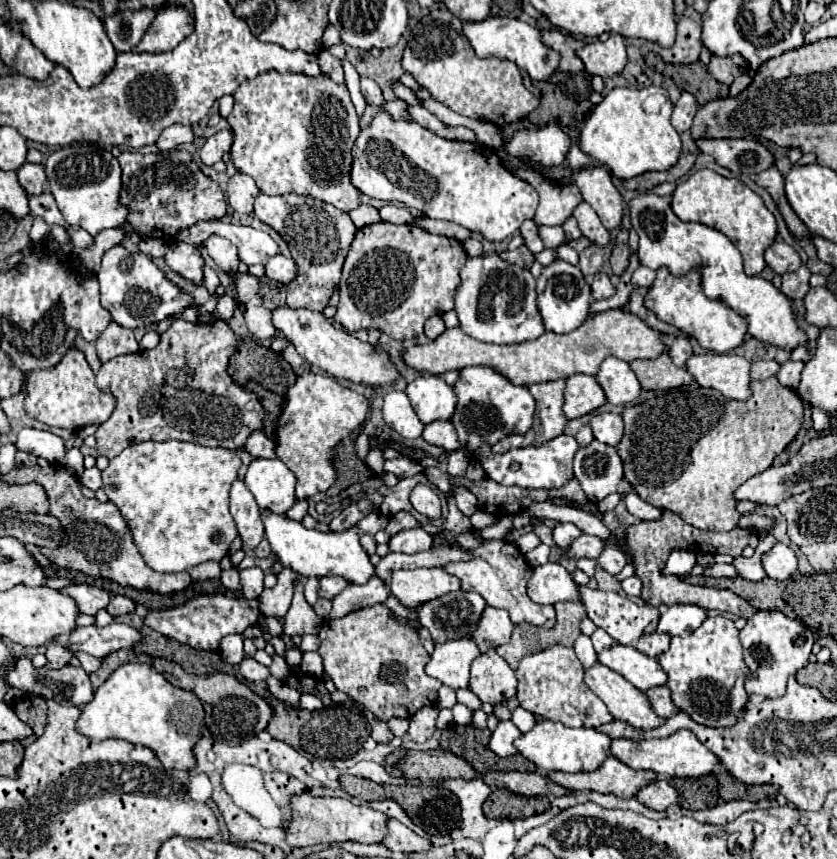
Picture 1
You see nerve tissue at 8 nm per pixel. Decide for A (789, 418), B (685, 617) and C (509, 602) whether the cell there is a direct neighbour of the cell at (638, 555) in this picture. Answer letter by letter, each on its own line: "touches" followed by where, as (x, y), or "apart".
A: touches (695, 526)
B: touches (686, 603)
C: apart

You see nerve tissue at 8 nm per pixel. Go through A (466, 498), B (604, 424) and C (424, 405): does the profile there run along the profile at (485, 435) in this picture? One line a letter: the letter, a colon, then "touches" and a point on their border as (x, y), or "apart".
A: apart
B: apart
C: touches (455, 404)

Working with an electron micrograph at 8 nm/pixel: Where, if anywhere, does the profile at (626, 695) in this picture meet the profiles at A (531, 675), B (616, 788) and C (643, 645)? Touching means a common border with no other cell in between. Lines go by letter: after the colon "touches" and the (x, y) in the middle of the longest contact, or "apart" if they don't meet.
A: touches (597, 695)
B: apart
C: apart

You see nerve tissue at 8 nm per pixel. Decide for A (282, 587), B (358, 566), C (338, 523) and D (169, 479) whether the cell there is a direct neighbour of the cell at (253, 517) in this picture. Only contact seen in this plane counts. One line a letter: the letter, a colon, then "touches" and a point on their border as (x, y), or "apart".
A: apart
B: touches (263, 524)
C: apart
D: touches (229, 508)

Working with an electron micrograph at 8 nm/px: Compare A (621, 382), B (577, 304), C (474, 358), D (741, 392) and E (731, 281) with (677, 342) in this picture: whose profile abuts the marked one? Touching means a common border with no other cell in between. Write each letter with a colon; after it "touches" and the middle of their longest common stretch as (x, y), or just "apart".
A: apart
B: apart
C: touches (665, 343)
D: touches (687, 360)
E: apart

